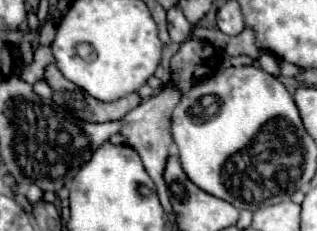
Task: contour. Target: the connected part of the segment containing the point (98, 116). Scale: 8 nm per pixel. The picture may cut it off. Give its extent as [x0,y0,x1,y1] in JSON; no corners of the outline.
[46,64,142,122]

